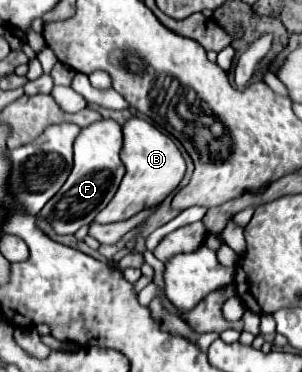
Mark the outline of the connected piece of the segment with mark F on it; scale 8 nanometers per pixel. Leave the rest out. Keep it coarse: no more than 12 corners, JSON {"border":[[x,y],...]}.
{"border":[[115,120],[85,126],[65,186],[39,212],[75,234],[125,174]]}

